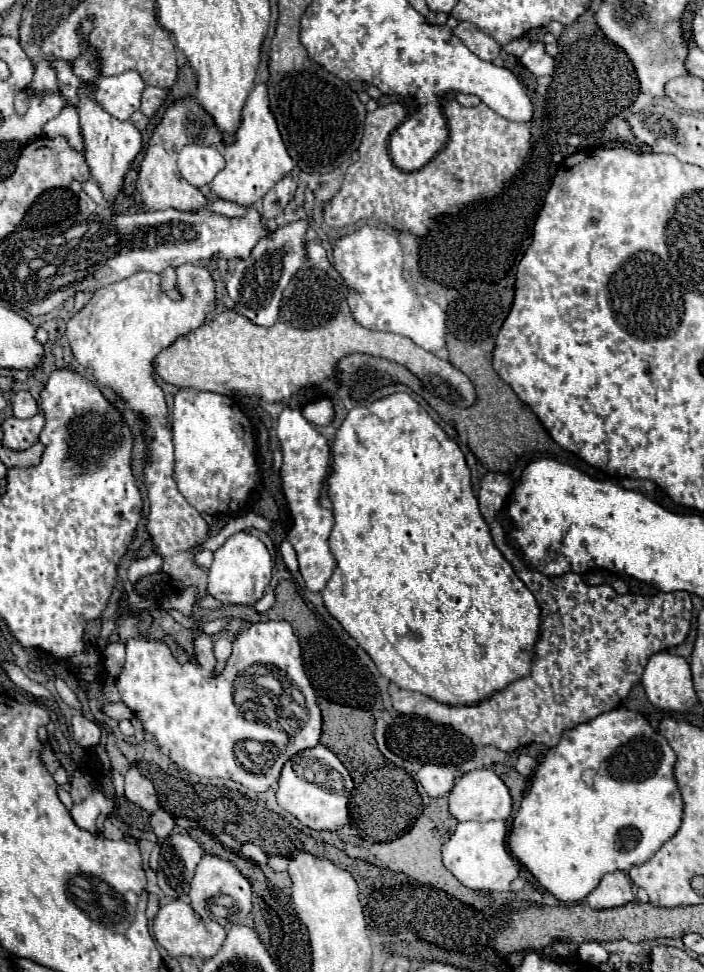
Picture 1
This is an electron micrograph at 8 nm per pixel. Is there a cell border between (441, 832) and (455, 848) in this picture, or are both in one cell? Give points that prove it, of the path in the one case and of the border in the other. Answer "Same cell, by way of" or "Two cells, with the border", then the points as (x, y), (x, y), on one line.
Two cells, with the border (458, 823), (455, 833), (442, 847), (443, 864), (463, 886), (467, 886), (471, 890), (486, 891), (486, 893), (492, 895)

